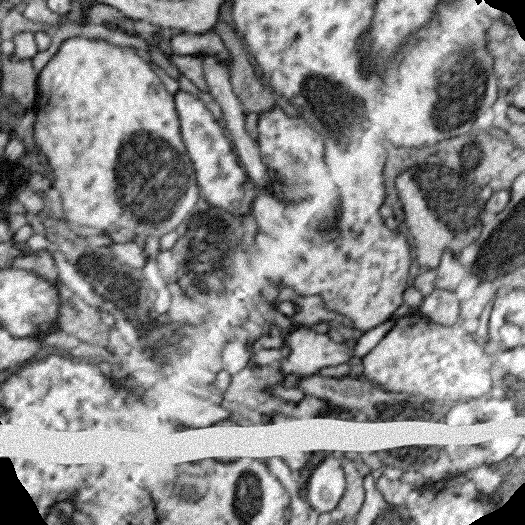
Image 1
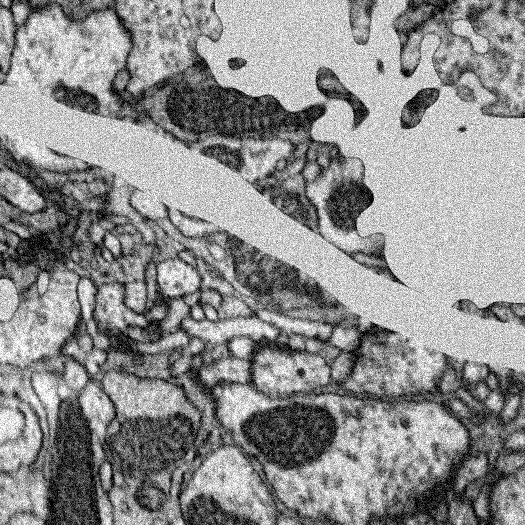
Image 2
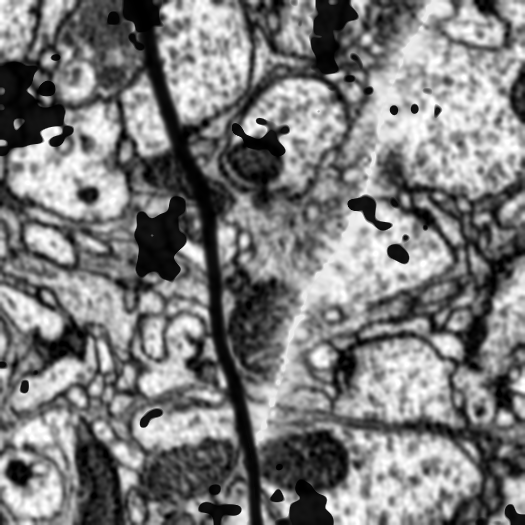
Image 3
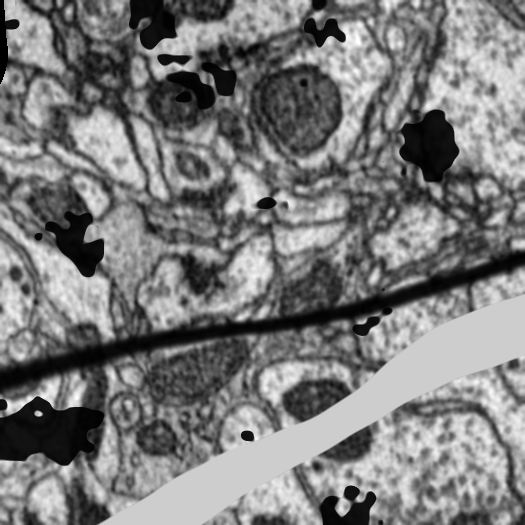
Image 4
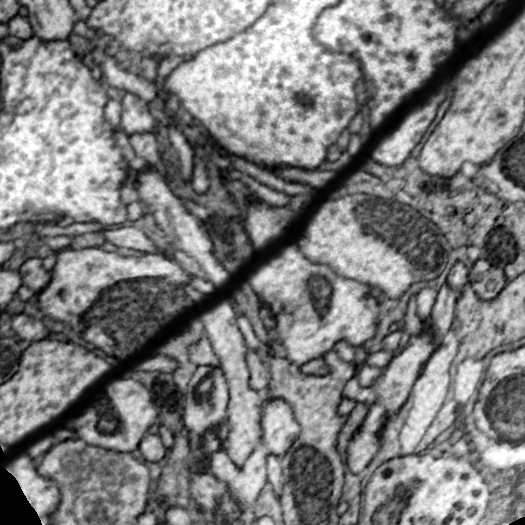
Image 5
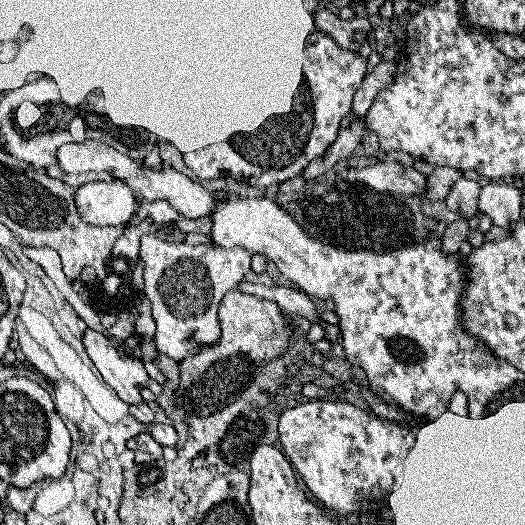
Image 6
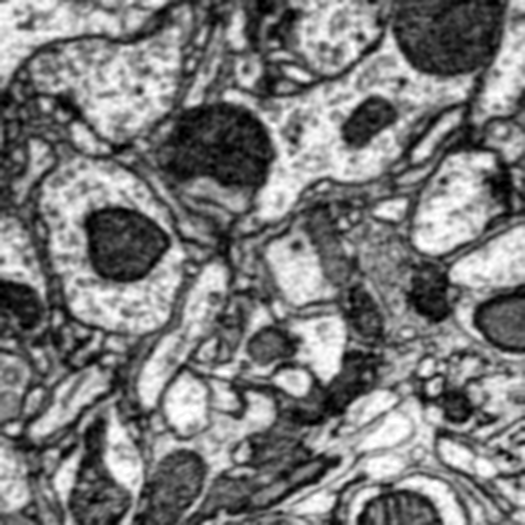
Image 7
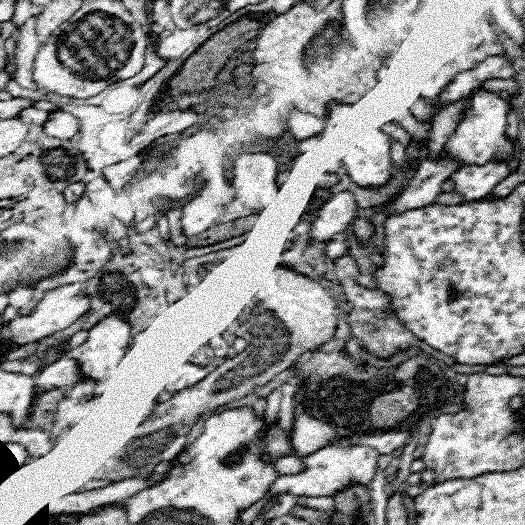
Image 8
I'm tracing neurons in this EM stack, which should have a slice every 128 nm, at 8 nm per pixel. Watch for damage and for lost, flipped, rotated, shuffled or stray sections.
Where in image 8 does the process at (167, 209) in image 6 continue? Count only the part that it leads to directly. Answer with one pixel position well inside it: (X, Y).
(334, 216)

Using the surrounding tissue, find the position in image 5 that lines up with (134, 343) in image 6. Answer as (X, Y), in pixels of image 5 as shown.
(388, 321)

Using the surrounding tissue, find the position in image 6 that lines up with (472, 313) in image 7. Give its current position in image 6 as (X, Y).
(237, 483)

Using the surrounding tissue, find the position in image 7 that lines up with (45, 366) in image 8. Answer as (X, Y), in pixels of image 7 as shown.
(518, 204)

